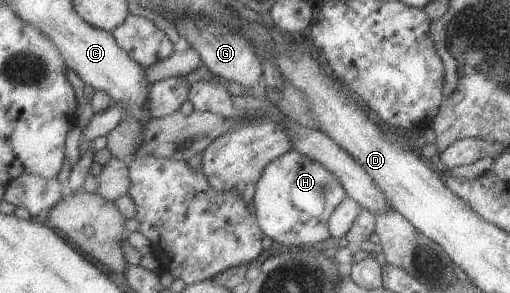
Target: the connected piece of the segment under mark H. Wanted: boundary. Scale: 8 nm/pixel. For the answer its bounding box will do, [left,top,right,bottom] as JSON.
[253,148,349,249]

